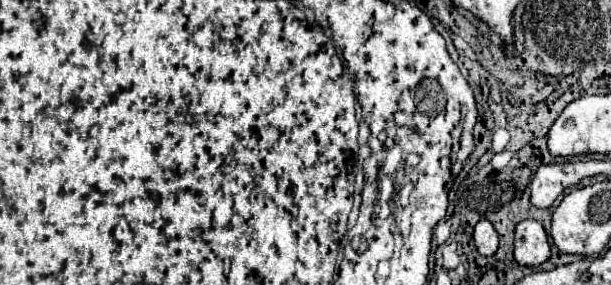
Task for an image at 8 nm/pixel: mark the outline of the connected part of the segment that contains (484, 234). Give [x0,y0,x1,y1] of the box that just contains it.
[474,219,498,255]

